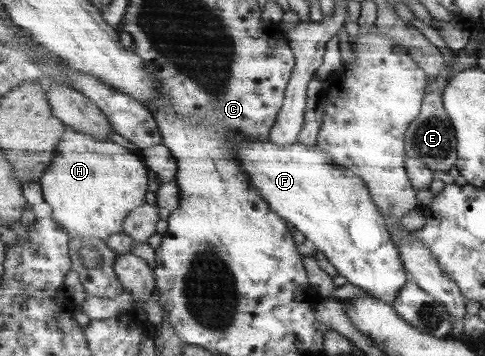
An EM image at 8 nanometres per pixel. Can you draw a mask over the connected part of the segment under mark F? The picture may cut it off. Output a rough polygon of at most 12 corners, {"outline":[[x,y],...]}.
{"outline":[[240,134],[270,209],[392,305],[409,272],[366,181]]}

